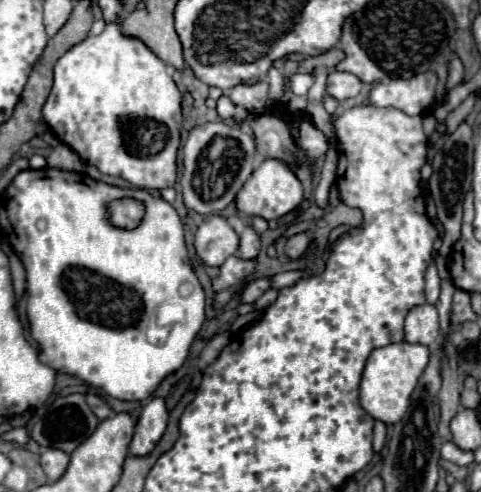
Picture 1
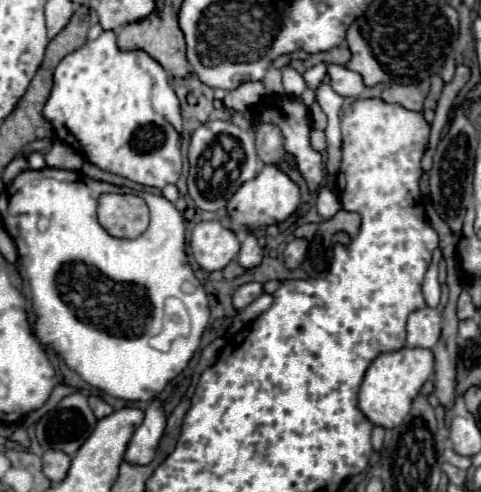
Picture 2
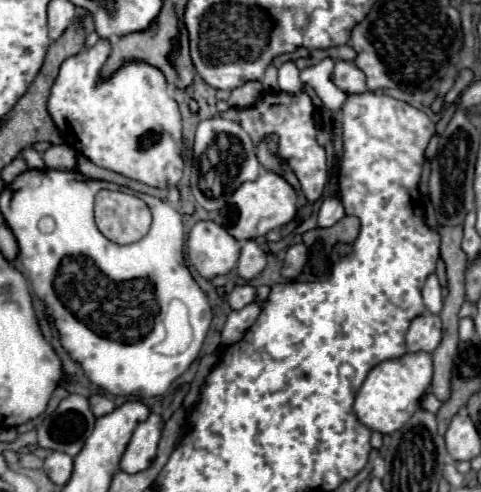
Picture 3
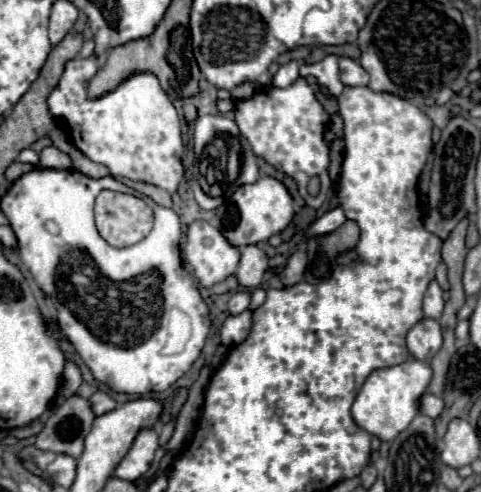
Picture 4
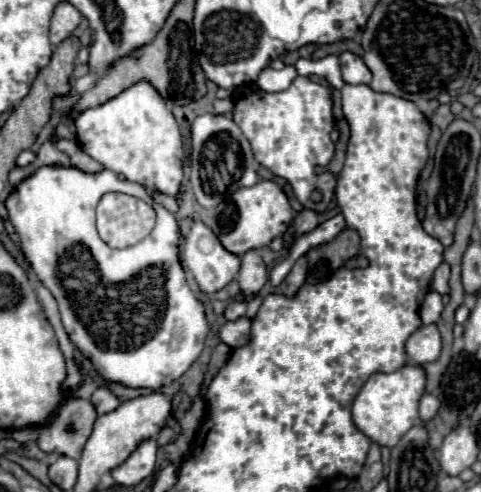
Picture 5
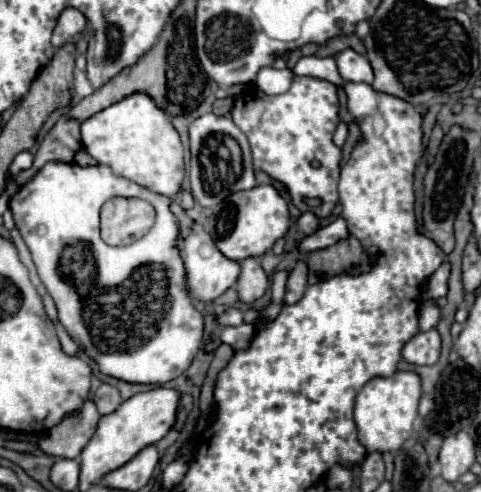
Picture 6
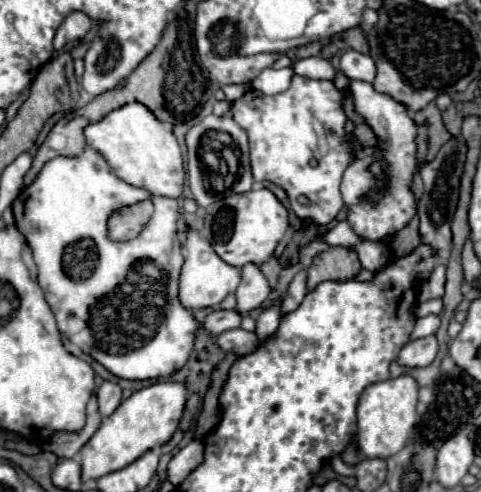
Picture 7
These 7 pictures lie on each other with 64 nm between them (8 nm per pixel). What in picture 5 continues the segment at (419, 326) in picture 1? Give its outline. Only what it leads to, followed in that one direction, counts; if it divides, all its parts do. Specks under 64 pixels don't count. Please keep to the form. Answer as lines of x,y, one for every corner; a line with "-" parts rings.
436,324
420,326
406,342
406,354
412,364
430,364
440,356
440,332

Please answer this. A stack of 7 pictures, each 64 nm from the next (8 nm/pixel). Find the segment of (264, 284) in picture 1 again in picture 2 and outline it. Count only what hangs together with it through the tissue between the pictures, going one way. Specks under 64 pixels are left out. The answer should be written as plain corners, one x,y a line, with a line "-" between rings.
258,282
244,284
244,286
240,286
240,288
234,292
232,304
234,304
236,310
242,310
242,308
246,308
252,300
256,300
260,294
262,294
262,284
258,284

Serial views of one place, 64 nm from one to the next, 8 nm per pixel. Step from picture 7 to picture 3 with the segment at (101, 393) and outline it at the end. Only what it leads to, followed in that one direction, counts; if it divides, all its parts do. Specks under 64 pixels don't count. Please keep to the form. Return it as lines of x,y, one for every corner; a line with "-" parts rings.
94,394
94,396
90,396
90,408
96,416
104,416
114,410
114,402
110,398
106,398
104,394

